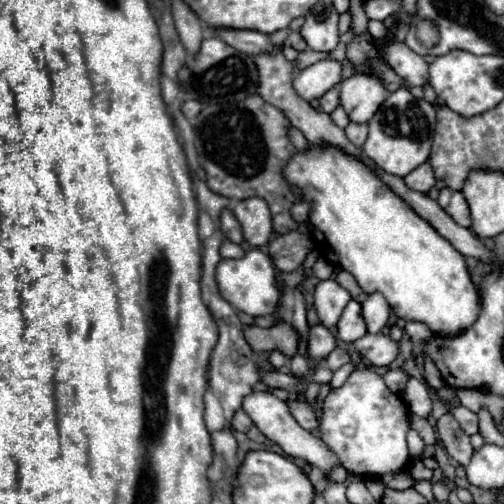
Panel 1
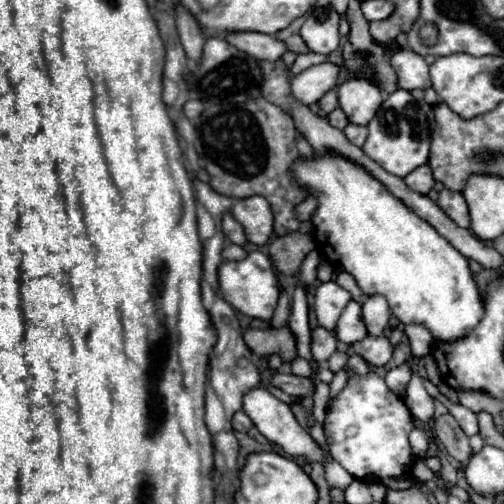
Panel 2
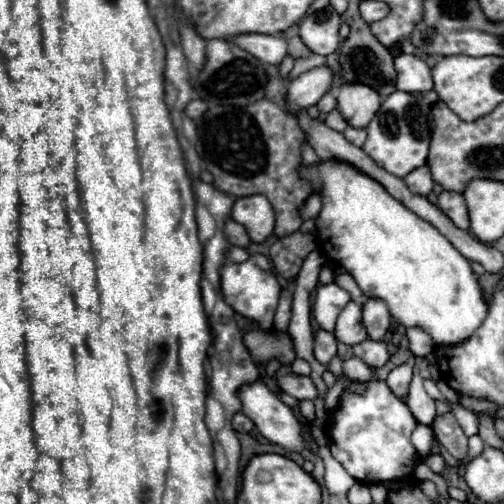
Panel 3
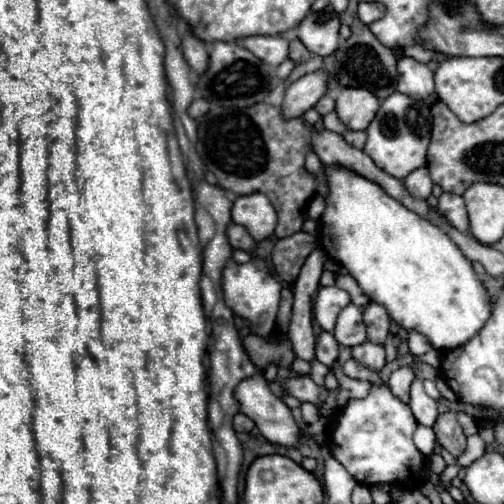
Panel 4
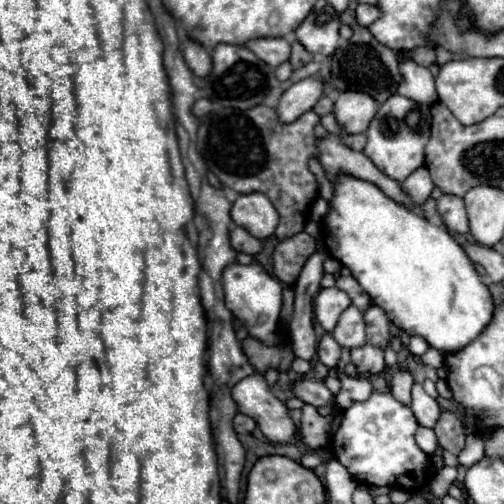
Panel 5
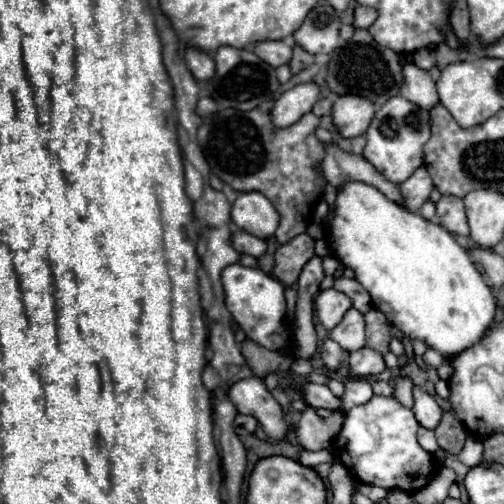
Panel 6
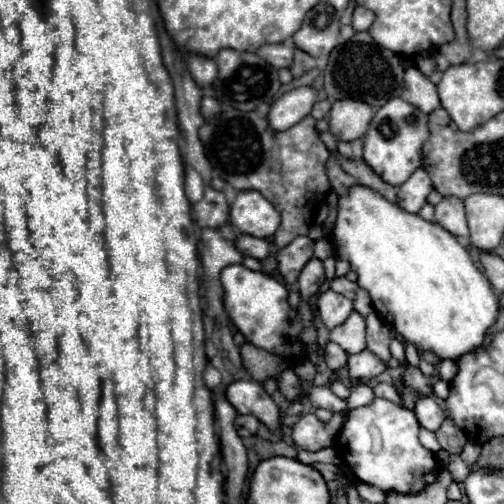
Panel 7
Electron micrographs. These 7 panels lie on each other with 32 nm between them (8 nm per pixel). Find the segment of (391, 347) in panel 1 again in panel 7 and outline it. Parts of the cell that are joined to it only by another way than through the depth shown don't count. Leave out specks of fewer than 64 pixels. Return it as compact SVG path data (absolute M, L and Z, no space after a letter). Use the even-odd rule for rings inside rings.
M368 350L348 356L348 372L350 372L350 380L354 382L368 382L378 374L382 374L384 370L386 370L384 362Z

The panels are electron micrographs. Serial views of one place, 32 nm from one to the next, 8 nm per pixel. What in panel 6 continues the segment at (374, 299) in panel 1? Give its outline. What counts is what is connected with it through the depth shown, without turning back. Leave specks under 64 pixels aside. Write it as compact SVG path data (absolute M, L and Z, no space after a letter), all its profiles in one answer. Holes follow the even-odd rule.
M372 308L370 312L366 312L366 340L368 340L368 346L386 354L390 338L392 338L390 336L390 324L388 324L386 316L378 308Z

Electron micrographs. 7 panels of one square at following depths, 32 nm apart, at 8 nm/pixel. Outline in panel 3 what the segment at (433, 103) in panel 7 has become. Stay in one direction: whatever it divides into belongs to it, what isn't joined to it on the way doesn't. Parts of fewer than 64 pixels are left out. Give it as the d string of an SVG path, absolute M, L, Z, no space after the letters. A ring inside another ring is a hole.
M398 54L394 56L394 64L398 70L398 82L396 88L402 92L422 92L426 94L428 90L432 90L432 74L430 74L430 66L414 56L414 54Z

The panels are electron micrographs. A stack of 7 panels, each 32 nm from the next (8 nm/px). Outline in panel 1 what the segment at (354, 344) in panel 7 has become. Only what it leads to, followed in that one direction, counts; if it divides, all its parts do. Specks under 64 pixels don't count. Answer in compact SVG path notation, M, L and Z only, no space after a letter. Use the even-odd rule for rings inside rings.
M350 300L338 322L338 338L344 342L356 342L364 334L366 334L366 324L362 318L360 304L356 300Z

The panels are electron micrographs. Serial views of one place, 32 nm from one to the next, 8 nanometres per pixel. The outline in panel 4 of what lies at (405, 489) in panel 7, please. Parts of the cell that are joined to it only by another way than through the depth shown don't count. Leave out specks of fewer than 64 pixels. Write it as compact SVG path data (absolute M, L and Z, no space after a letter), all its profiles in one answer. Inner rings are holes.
M372 384L366 398L350 398L338 412L330 434L330 452L360 484L372 486L410 480L410 486L414 486L422 480L418 470L424 458L412 442L416 426L418 422L408 404L400 402L386 384Z

